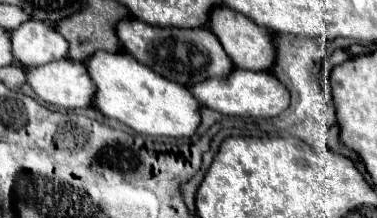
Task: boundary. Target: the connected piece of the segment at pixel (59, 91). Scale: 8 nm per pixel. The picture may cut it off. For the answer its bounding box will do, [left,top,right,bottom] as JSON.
[26,59,94,109]

